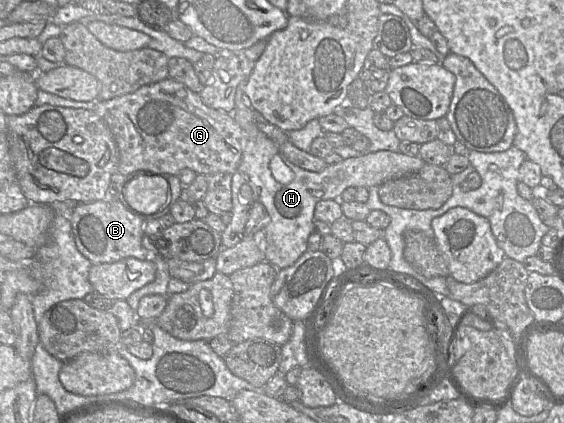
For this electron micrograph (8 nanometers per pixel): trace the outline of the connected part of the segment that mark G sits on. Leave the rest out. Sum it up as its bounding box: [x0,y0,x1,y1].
[92,77,243,176]

